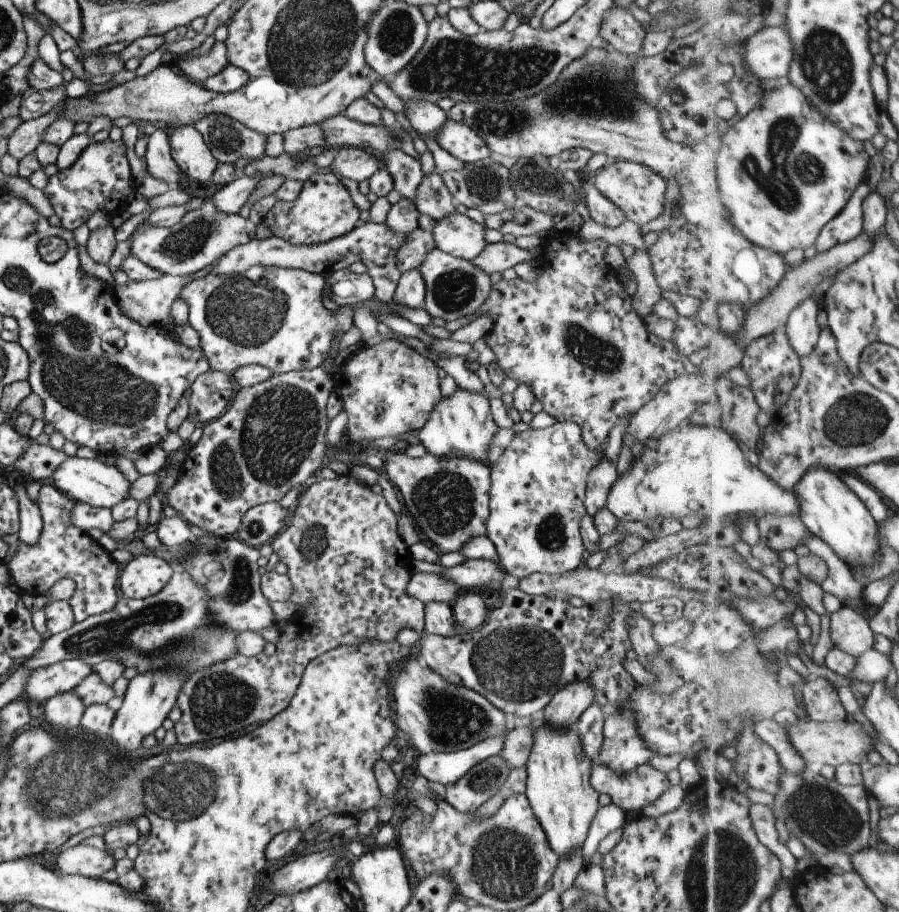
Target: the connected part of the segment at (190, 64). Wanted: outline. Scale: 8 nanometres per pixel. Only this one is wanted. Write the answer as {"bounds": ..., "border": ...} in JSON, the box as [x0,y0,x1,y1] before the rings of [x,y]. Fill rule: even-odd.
{"bounds":[173,42,229,83],"border":[[[214,42],[206,54],[198,57],[190,56],[173,61],[178,72],[186,75],[192,82],[203,83],[207,78],[222,72],[228,66],[229,58],[225,43]]]}

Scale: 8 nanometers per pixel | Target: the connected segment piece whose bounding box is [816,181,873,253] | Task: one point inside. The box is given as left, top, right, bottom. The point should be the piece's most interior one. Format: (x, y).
(851, 223)

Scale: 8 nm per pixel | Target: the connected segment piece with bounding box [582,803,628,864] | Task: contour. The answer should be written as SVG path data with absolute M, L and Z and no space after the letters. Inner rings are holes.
M614 803L608 806L599 807L594 820L591 822L586 840L582 847L582 856L584 856L584 863L589 864L590 859L598 850L598 844L612 834L614 830L618 830L620 826L624 826L628 821L626 818L626 811Z

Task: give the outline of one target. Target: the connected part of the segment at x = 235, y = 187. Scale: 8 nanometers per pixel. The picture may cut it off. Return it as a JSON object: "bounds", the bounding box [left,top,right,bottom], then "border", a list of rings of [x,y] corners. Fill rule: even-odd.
{"bounds":[212,176,260,214],"border":[[[260,176],[239,177],[217,191],[212,196],[212,202],[220,212],[239,214],[240,208],[256,195],[256,186],[260,179]]]}

